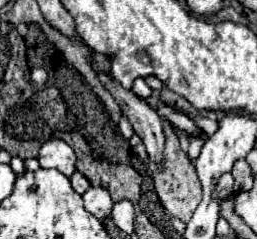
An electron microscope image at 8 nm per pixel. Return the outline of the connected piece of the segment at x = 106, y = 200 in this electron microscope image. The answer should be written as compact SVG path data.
M91 188L83 194L85 200L85 210L91 212L97 220L107 220L111 218L113 210L113 200L105 188Z

